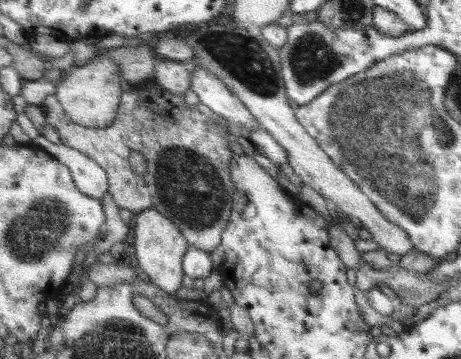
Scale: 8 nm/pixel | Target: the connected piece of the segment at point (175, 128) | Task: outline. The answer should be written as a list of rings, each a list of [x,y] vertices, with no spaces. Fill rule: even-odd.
[[[154,78],[146,79],[134,87],[121,94],[115,121],[102,129],[74,125],[65,116],[66,112],[55,95],[46,96],[40,106],[45,112],[46,124],[59,132],[62,144],[79,150],[106,171],[108,194],[112,195],[119,208],[127,208],[133,214],[146,208],[157,210],[174,222],[189,246],[212,253],[221,244],[222,232],[228,224],[232,208],[234,187],[230,181],[230,164],[233,152],[228,141],[229,132],[198,111],[198,105],[188,105],[184,96],[169,93]],[[132,152],[142,154],[146,160],[148,169],[142,175],[136,175],[128,163]]]

